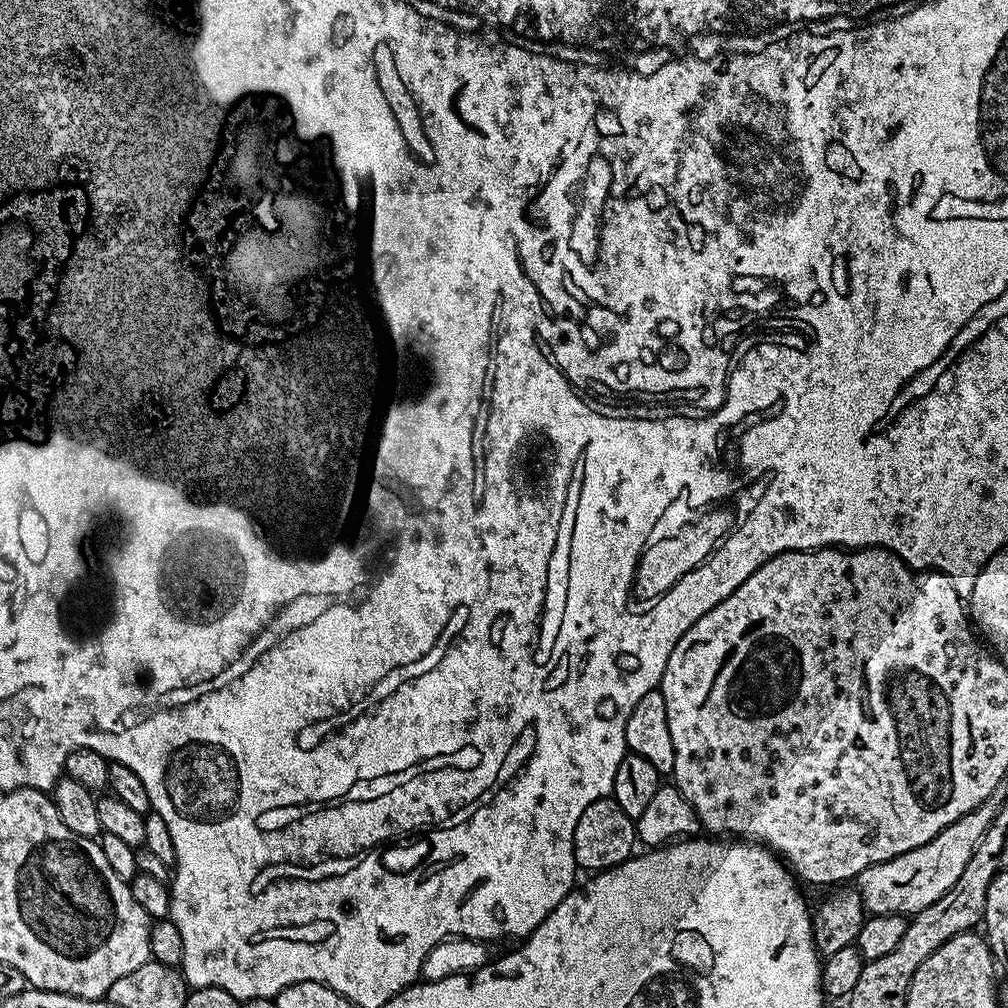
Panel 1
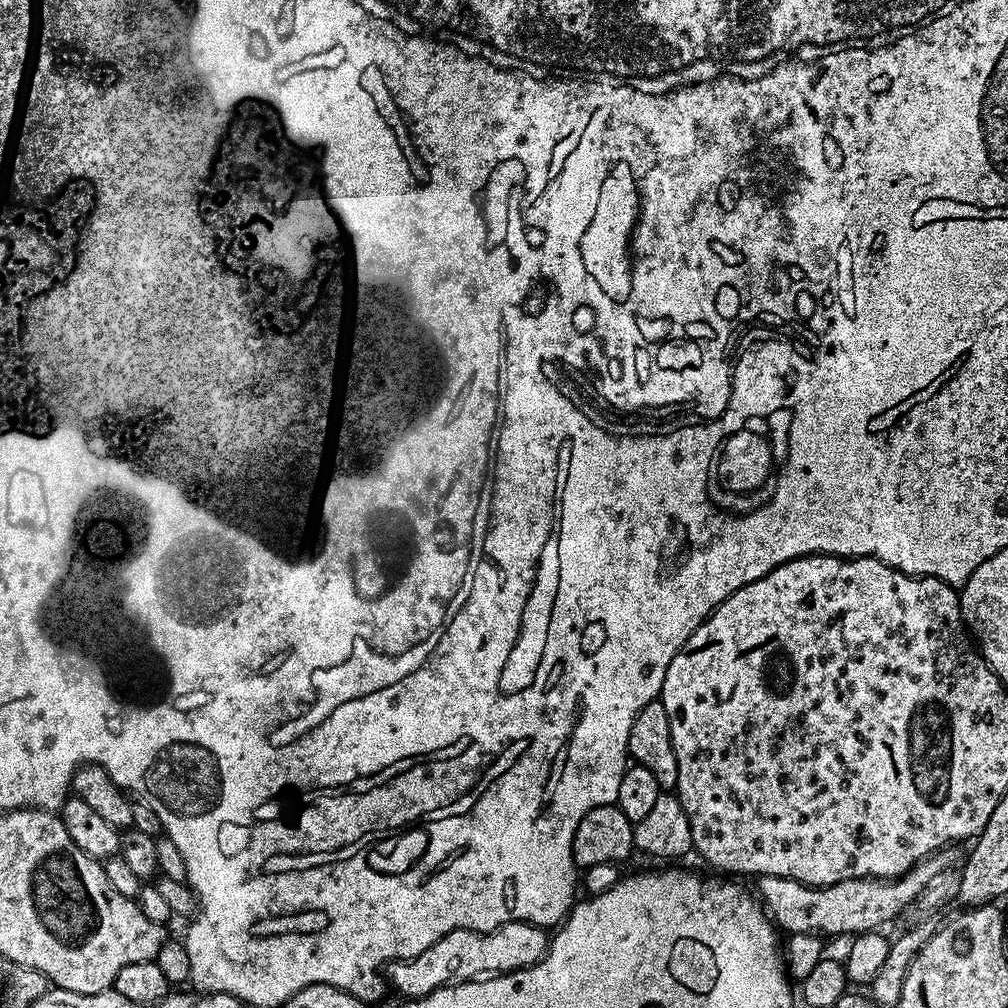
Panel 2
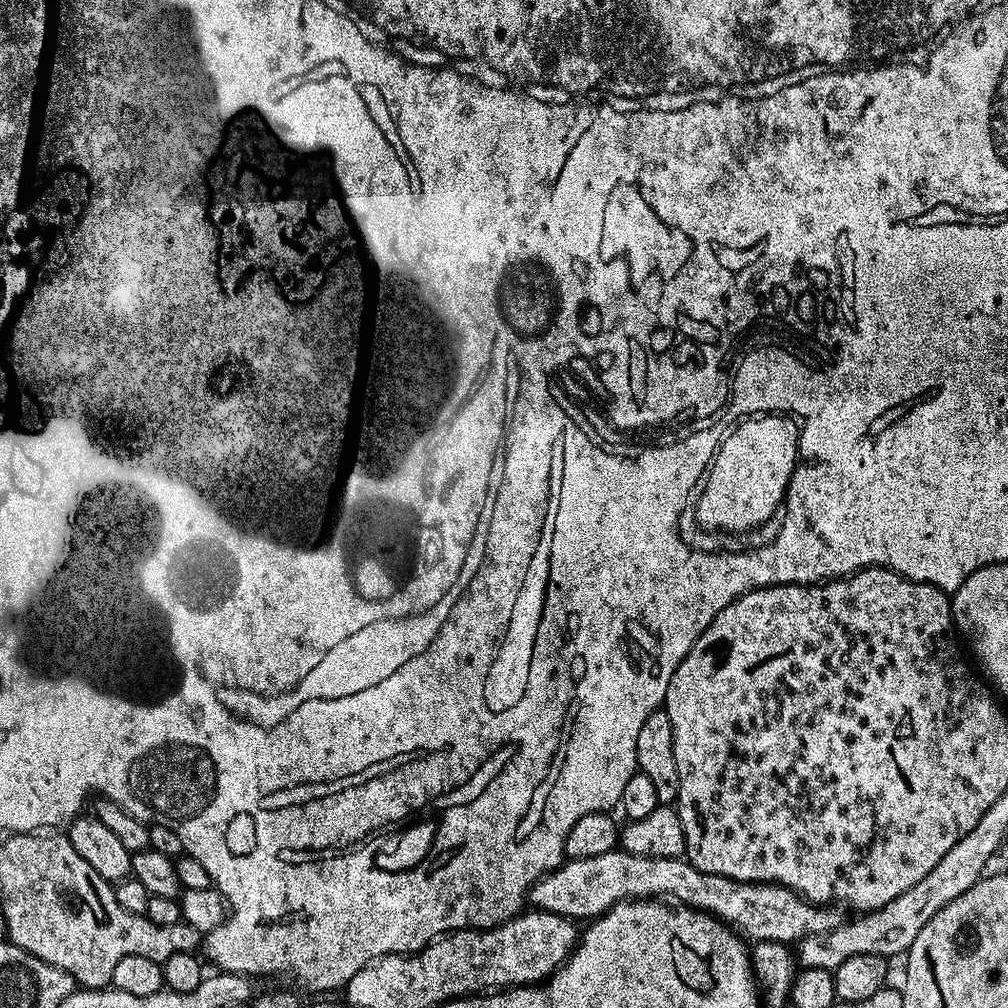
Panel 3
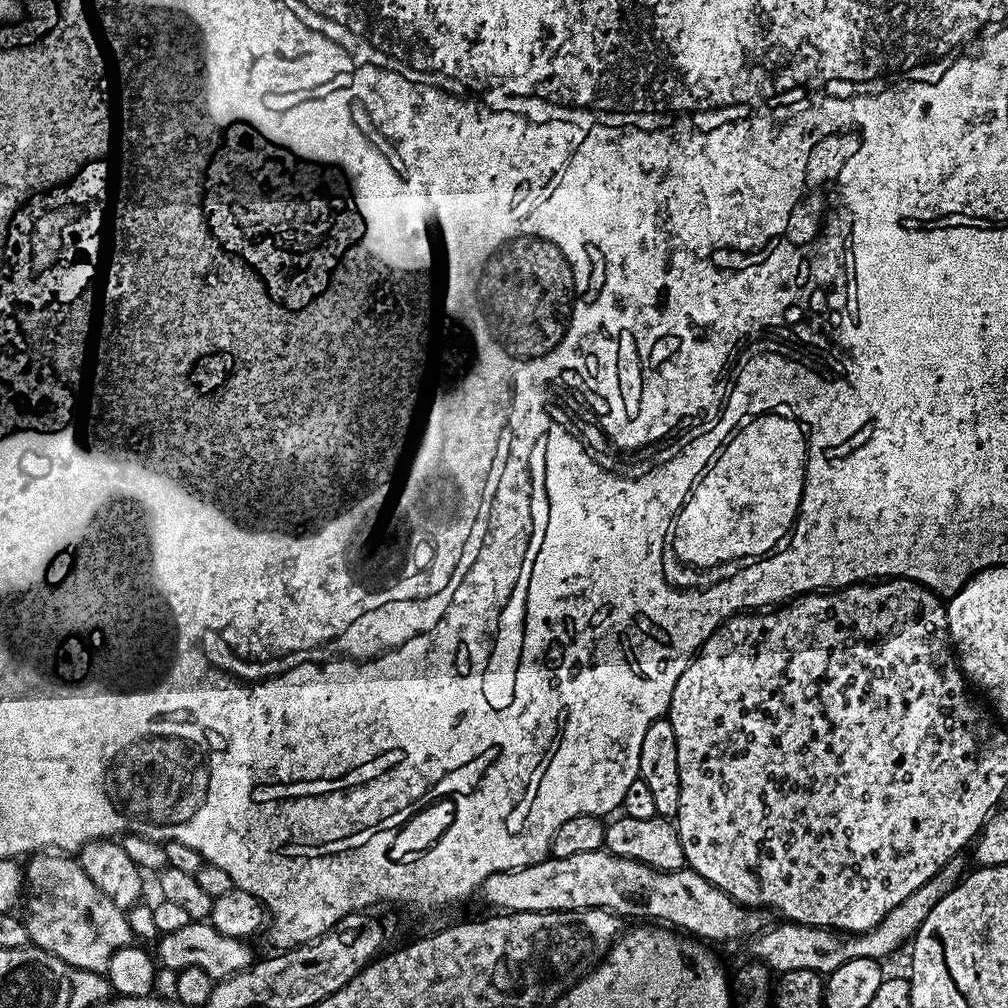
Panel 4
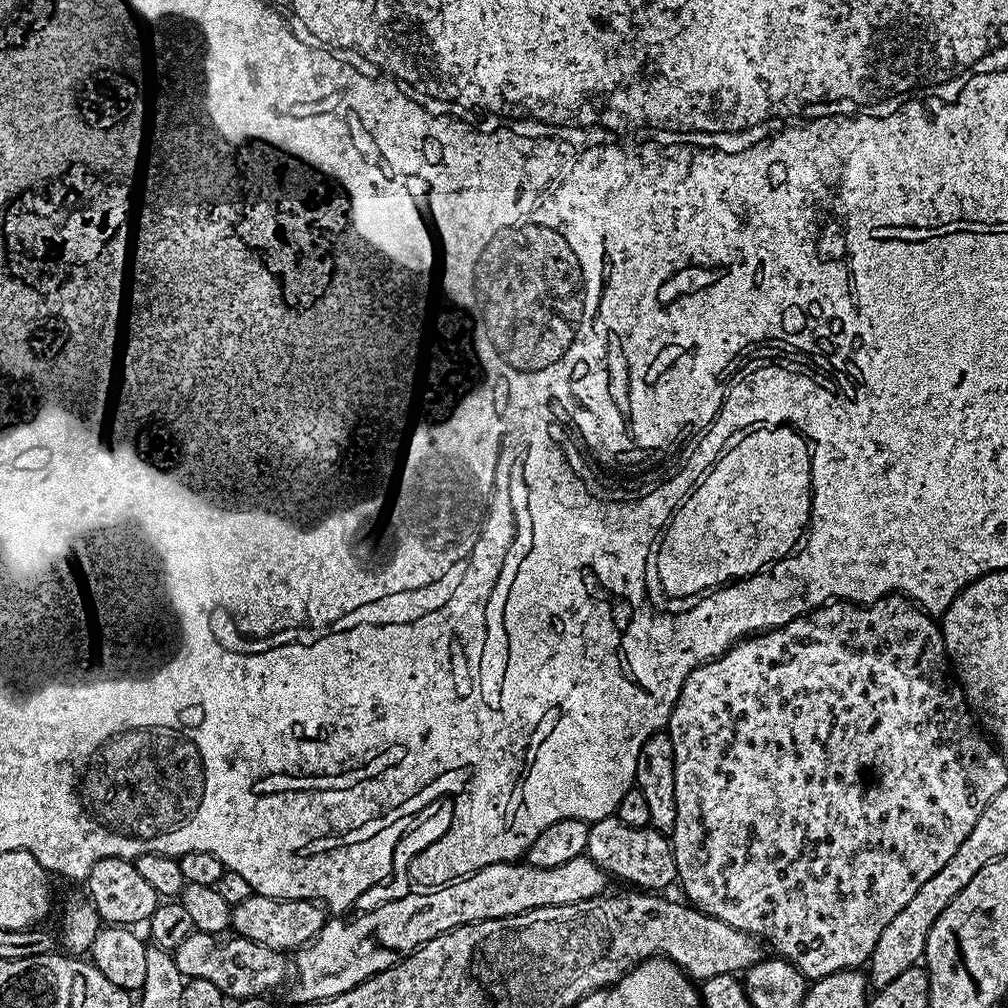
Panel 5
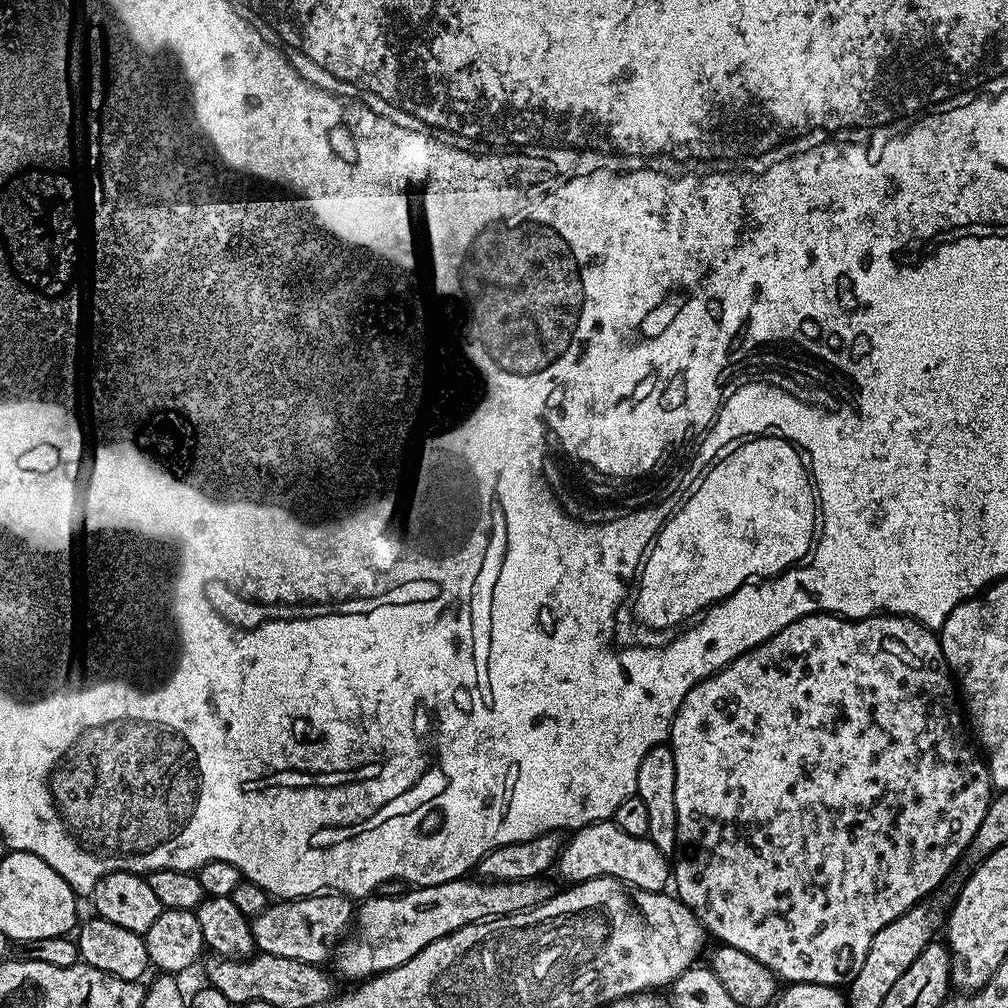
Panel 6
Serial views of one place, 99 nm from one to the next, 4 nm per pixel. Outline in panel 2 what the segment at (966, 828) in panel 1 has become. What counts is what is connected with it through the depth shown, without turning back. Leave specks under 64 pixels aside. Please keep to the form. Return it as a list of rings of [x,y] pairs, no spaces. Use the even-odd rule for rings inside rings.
[[[951,851],[933,852],[925,860],[914,865],[904,876],[894,880],[878,880],[871,876],[854,878],[846,882],[834,882],[830,886],[811,888],[790,878],[762,876],[755,881],[755,891],[771,919],[784,934],[814,932],[821,937],[848,936],[855,938],[864,932],[883,929],[883,924],[900,916],[908,907],[915,905],[928,888],[935,885],[939,876],[952,864]]]

